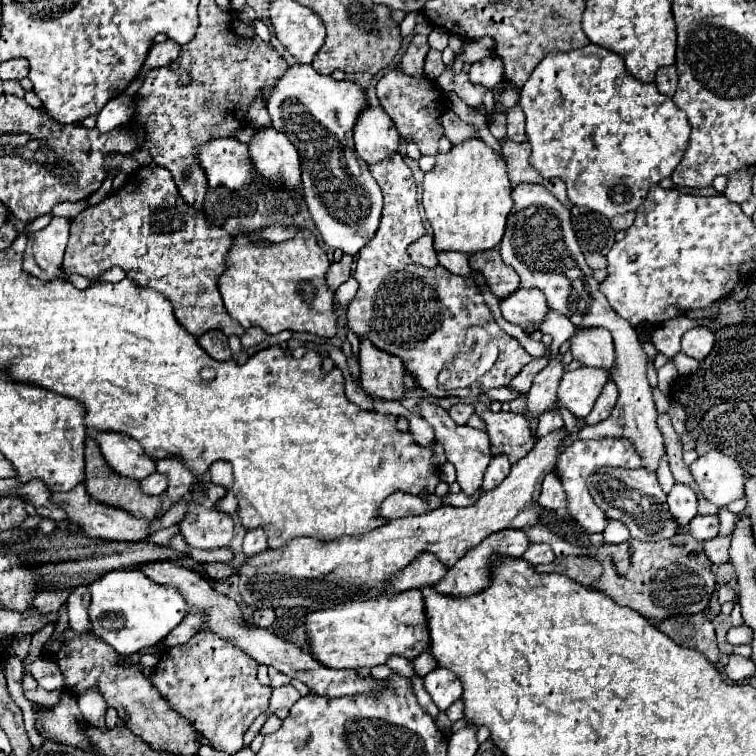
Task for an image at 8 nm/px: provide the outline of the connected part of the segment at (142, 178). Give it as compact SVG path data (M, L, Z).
M151 164L139 168L129 178L125 188L113 192L111 196L107 196L107 200L83 210L71 220L71 238L65 250L63 268L69 274L81 274L85 278L97 280L97 276L107 268L121 266L127 278L135 284L165 294L173 304L179 324L195 338L213 328L223 330L225 334L243 336L245 330L241 326L235 326L235 320L227 314L219 294L219 276L223 268L227 268L227 248L231 248L231 240L231 234L211 224L203 212L197 212L179 196L169 170Z

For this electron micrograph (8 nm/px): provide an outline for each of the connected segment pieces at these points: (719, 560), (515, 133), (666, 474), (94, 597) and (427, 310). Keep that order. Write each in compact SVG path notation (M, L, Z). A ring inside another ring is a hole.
M731 534L715 536L705 542L705 552L713 564L725 564L731 560L729 546L731 546Z
M495 102L495 110L503 112L507 116L507 130L509 130L509 138L511 140L525 140L525 116L523 110L519 108L519 104L515 104L513 108L503 108L501 104Z
M667 456L661 460L659 472L657 472L657 480L659 480L659 484L661 484L661 488L663 488L663 492L665 492L665 494L667 494L667 492L669 492L669 488L675 484L675 478L673 478L673 476L671 476L671 472L669 472Z
M113 570L90 584L93 634L115 648L117 654L135 654L141 648L157 646L181 620L189 606L183 596L171 588L149 580L141 570Z
M391 152L379 160L379 164L369 164L369 170L383 190L385 208L375 238L365 248L361 248L357 258L353 278L359 282L359 290L347 308L349 330L355 332L359 340L367 338L379 350L399 356L405 372L411 372L417 386L433 398L459 396L473 400L491 388L507 386L509 380L531 362L531 356L525 352L525 348L497 326L489 306L471 278L455 276L443 266L421 268L407 254L407 246L425 234L417 208L415 178L411 168L403 162L399 152ZM475 324L483 326L497 340L499 358L493 368L471 386L445 392L437 386L437 374L441 372L443 364L453 360L453 356L459 352L465 340L465 330Z

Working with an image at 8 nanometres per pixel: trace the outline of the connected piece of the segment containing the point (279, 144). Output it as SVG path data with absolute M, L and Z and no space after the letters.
M273 126L257 128L249 142L249 152L253 164L265 180L283 178L287 188L301 190L299 154L283 132L277 132Z

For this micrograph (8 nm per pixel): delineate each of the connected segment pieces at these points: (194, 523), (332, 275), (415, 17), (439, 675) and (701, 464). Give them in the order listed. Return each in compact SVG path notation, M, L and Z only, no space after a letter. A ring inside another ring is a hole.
M205 472L203 476L197 476L195 478L193 488L191 488L189 494L191 494L189 496L189 512L183 518L183 522L179 524L185 542L189 546L201 548L201 550L211 550L211 548L227 546L231 542L231 538L233 538L233 526L235 526L233 524L233 516L217 510L217 502L227 494L227 488L225 486L219 486L219 484L213 484L211 474Z
M343 254L343 258L339 262L333 262L329 272L327 272L327 284L331 290L337 290L353 272L353 260L355 256L351 254Z
M421 11L407 13L401 22L401 34L403 34L403 36L409 36L409 34L413 32L413 28L415 28L419 22L424 20L423 16L425 16L425 14Z
M447 668L431 670L423 678L423 682L425 682L425 688L431 694L431 698L439 710L447 710L463 694L463 686L459 684L459 676L453 676L453 672L447 672Z
M711 450L697 458L691 464L691 474L699 484L701 494L717 506L727 506L729 502L745 496L743 468L719 450Z

